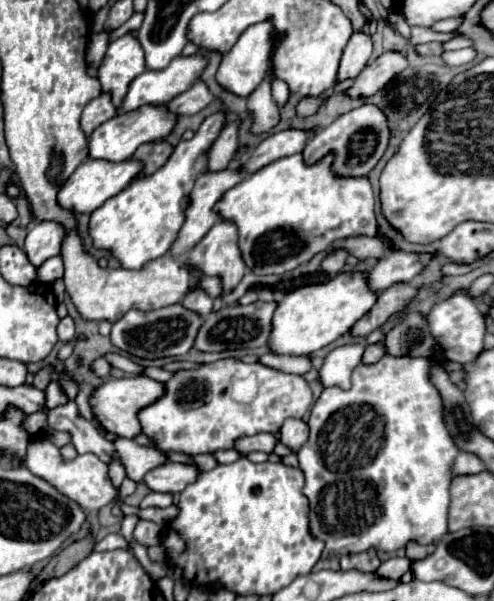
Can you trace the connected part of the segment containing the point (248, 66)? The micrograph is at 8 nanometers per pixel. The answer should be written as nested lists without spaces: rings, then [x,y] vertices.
[[[264,20],[264,22],[248,26],[240,34],[238,42],[230,48],[230,52],[222,58],[222,64],[218,68],[216,80],[224,88],[228,88],[230,92],[234,92],[238,96],[248,96],[262,82],[262,78],[270,70],[270,66],[272,66],[270,52],[272,52],[272,20]]]

